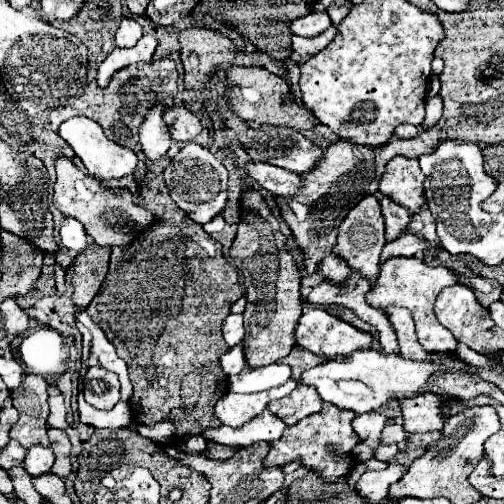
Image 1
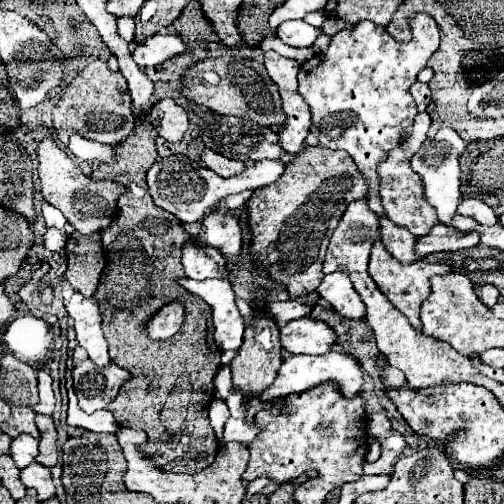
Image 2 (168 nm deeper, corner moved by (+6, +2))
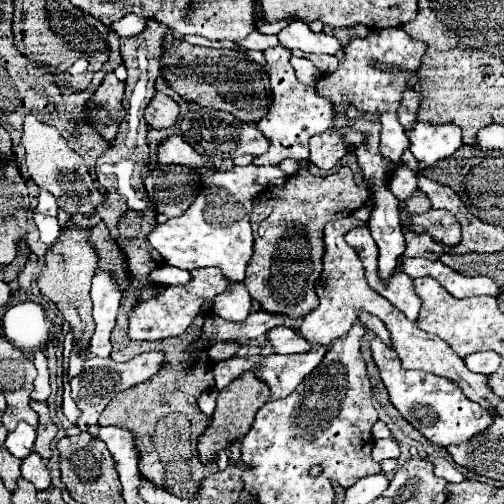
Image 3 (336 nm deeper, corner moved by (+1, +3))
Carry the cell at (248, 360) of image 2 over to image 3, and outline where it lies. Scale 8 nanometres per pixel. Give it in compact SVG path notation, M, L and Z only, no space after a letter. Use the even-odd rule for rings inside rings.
M253 369L241 373L231 385L227 385L217 397L213 423L199 437L197 449L199 449L199 457L203 459L203 463L209 463L211 459L215 459L217 457L217 449L225 449L231 441L241 439L251 429L257 409L261 409L263 403L267 403L267 401L269 401L269 387L267 387L267 383L263 379L259 379L255 375Z

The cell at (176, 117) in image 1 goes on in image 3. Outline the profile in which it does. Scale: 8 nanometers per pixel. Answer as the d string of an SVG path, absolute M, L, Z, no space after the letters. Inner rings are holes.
M157 93L145 109L145 121L149 123L149 127L155 129L173 127L177 123L177 117L179 117L179 103L163 93Z

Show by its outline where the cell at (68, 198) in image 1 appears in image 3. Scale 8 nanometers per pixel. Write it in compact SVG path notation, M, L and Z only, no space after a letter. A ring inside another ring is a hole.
M35 115L25 117L23 125L23 147L27 151L27 171L31 179L45 191L53 193L59 207L69 215L93 215L97 207L105 203L107 195L103 195L95 185L87 171L85 161L67 145L67 141L59 135L59 131L51 125L45 125L35 119Z

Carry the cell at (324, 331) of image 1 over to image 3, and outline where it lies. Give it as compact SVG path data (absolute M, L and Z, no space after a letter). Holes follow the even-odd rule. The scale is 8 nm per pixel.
M285 325L269 331L269 343L275 349L275 353L305 353L311 349L307 339L299 337L295 329L289 329Z

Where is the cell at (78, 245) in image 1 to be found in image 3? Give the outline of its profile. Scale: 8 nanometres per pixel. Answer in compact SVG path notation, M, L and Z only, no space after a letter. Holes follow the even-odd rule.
M41 189L41 191L39 191L39 205L37 205L37 211L43 213L43 215L53 215L53 217L57 217L59 207L57 207L55 197L53 197L51 193L47 193L47 191Z

